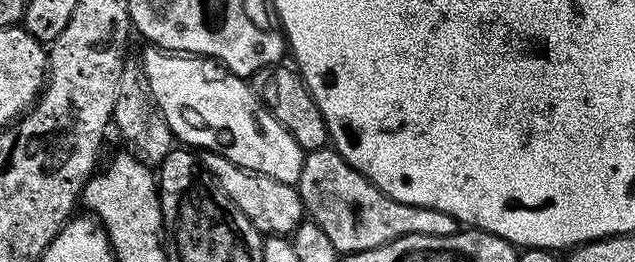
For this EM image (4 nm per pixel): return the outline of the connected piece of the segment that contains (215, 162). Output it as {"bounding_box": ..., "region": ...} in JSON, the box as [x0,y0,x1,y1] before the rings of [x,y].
{"bounding_box":[200,152,304,236],"region":[[[209,152],[201,155],[200,161],[202,169],[213,178],[214,182],[248,216],[248,220],[258,229],[258,233],[263,236],[290,236],[304,221],[304,211],[302,208],[302,197],[298,194],[297,185],[289,182],[281,182],[272,176],[264,176],[260,172],[252,172],[232,164],[219,154]]]}

